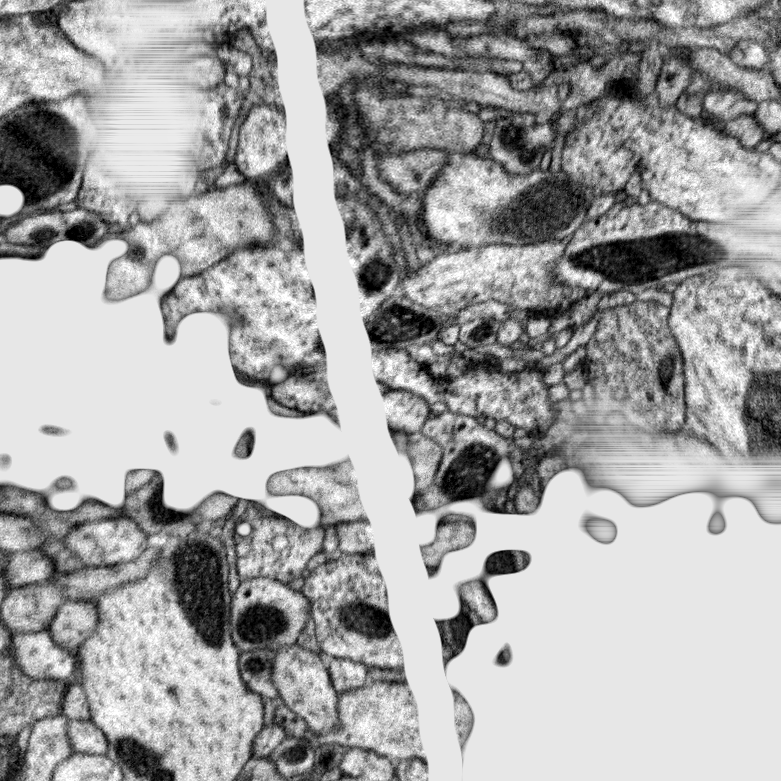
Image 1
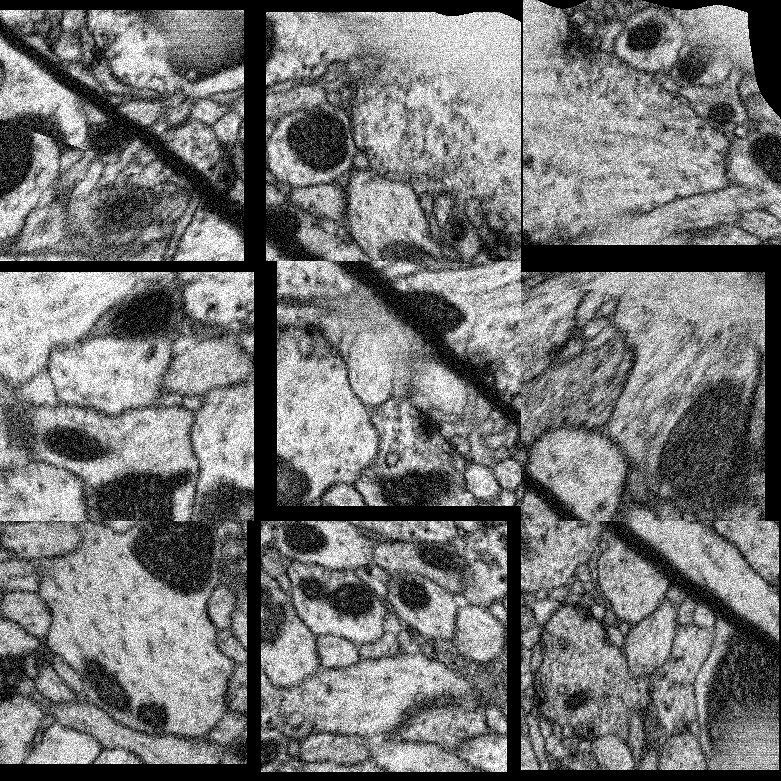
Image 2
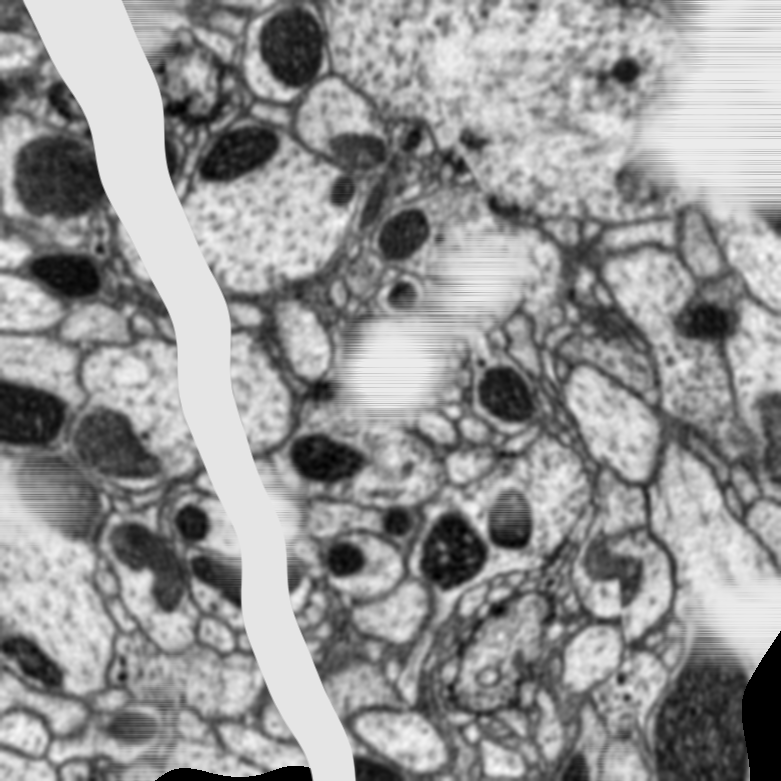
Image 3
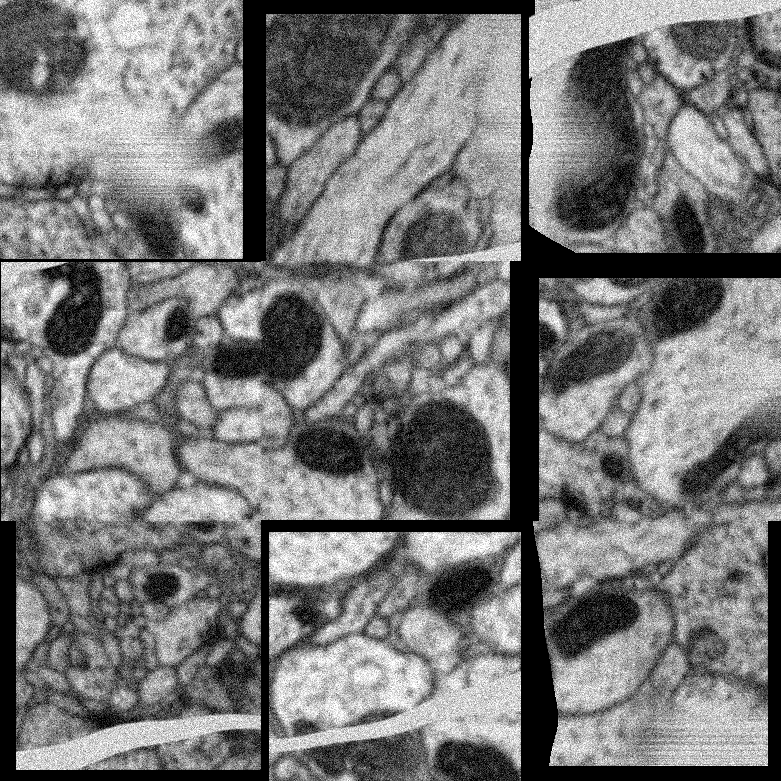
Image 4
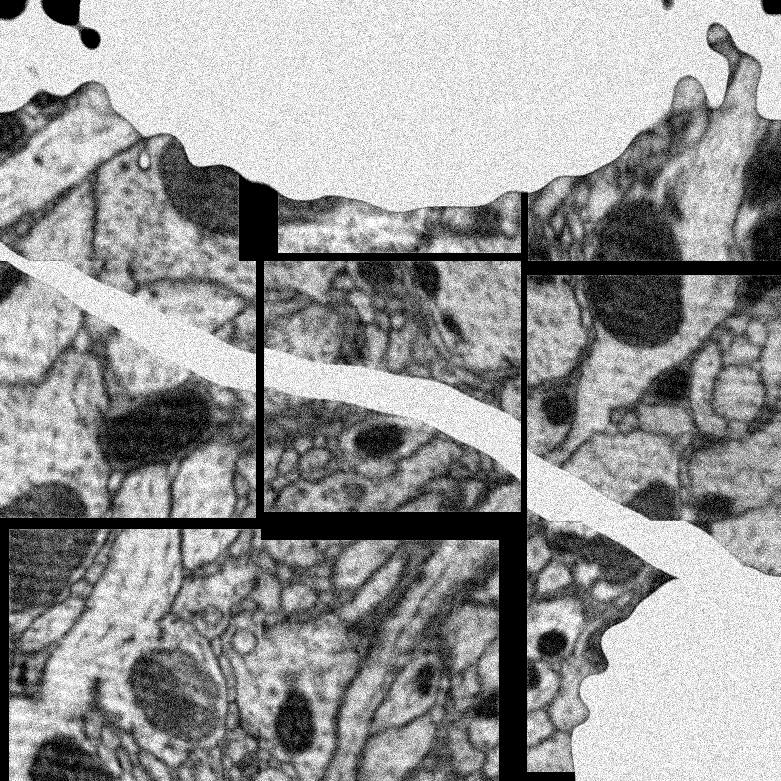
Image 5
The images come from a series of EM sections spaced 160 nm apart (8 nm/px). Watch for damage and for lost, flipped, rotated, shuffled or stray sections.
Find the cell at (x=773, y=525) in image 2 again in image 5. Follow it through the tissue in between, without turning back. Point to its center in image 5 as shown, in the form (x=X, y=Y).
(x=58, y=621)

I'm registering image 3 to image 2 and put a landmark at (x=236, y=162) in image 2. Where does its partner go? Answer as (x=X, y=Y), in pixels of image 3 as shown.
(x=243, y=76)

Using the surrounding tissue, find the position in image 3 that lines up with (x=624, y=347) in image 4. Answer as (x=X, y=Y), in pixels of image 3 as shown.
(x=93, y=528)

